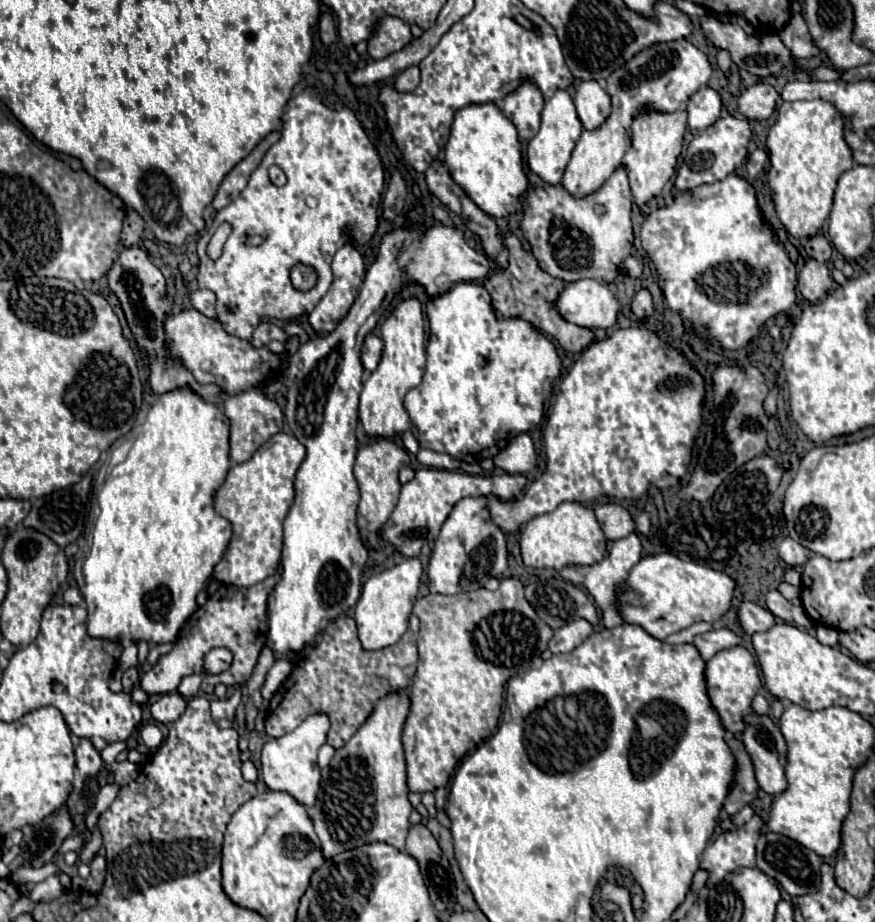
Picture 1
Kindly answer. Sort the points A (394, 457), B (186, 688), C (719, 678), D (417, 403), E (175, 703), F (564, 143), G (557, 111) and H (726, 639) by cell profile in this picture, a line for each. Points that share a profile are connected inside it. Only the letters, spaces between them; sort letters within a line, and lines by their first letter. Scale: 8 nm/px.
A
B
C
D
E
F G
H

